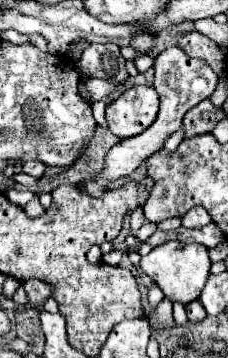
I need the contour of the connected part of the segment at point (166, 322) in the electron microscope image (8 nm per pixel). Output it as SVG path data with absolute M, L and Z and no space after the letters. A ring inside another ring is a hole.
M163 298L159 302L159 306L155 308L155 311L150 314L145 314L144 319L151 325L153 331L159 331L158 328L154 328L157 323L161 323L161 326L171 326L173 324L173 316L171 316L171 302L167 298Z

